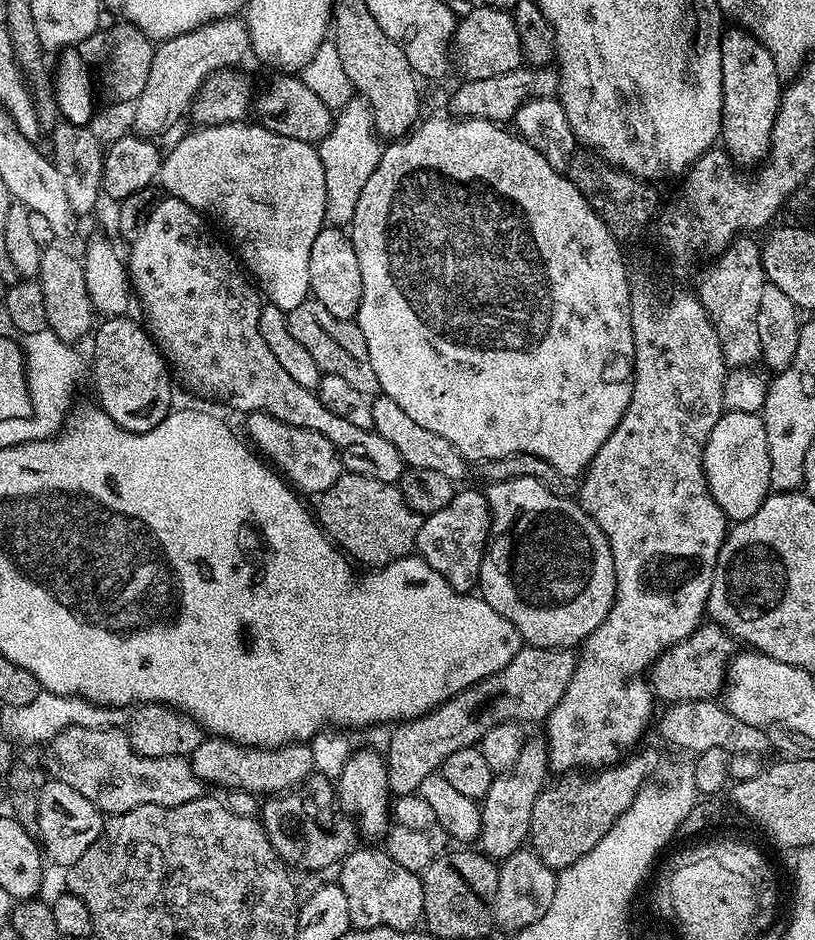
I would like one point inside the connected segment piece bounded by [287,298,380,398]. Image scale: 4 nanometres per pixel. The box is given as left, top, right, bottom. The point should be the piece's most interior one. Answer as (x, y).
(337, 345)

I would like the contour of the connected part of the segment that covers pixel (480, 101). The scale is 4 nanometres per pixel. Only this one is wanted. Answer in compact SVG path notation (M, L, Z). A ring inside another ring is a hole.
M521 66L507 71L506 74L484 79L467 79L463 83L449 95L449 113L459 119L485 119L499 124L513 121L517 110L534 93L537 96L552 96L559 91L559 75L548 66L539 69Z

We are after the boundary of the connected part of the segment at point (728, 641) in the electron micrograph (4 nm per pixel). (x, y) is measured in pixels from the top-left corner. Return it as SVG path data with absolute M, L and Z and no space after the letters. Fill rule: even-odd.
M715 622L701 623L684 640L666 649L650 669L650 683L655 699L668 704L680 700L711 700L724 691L728 666L734 655L733 637Z

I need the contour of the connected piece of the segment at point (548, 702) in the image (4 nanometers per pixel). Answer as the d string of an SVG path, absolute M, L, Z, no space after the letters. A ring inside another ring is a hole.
M521 647L520 652L514 654L514 658L510 658L510 662L502 670L478 681L471 688L462 690L438 707L431 708L426 714L397 723L392 728L392 737L389 739L386 753L389 793L393 797L413 795L419 789L422 778L433 775L439 769L440 763L450 754L454 754L454 750L479 745L480 739L498 724L515 722L521 726L529 726L528 724L534 723L535 720L547 721L548 715L566 692L572 671L576 669L576 662L577 657L567 648Z

